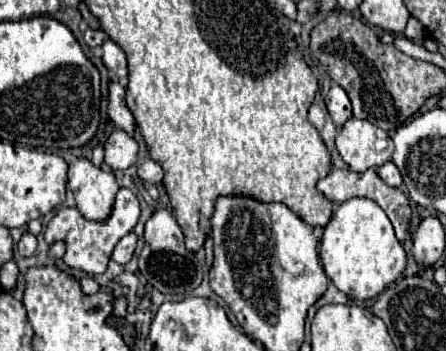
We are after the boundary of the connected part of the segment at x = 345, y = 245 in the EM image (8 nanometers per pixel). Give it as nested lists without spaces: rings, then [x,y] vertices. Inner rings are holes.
[[[366,197],[348,199],[336,209],[336,213],[332,215],[330,223],[324,229],[324,237],[322,237],[322,245],[320,245],[320,261],[322,261],[322,267],[328,275],[328,279],[336,285],[336,289],[340,289],[350,299],[358,299],[358,301],[366,301],[366,299],[380,295],[406,269],[406,253],[404,253],[402,245],[398,243],[398,239],[394,237],[390,219],[372,199],[366,199]]]

